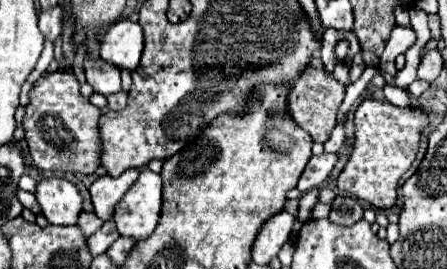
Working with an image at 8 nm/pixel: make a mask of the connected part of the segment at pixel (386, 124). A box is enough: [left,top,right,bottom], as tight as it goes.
[338,99,428,209]

